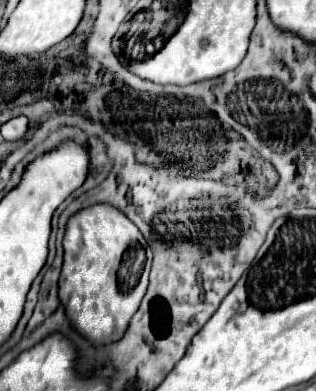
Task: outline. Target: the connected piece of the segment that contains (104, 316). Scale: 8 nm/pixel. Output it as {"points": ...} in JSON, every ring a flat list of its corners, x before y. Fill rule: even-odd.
{"points":[[110,204,80,208,66,222,60,302,72,326,94,344,118,340,138,310,150,272,146,240,124,212]]}

